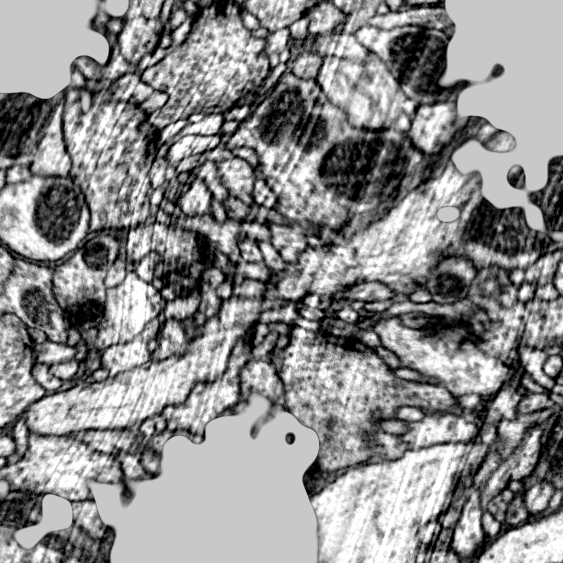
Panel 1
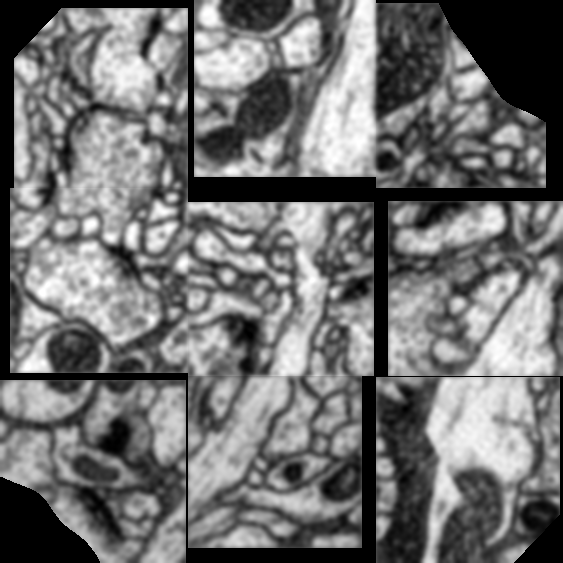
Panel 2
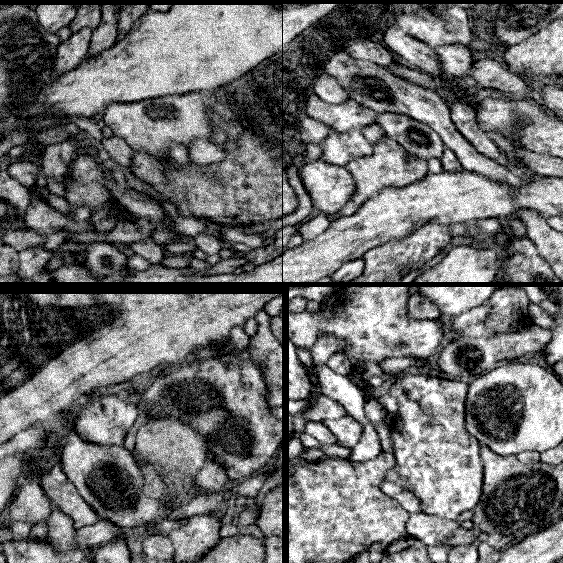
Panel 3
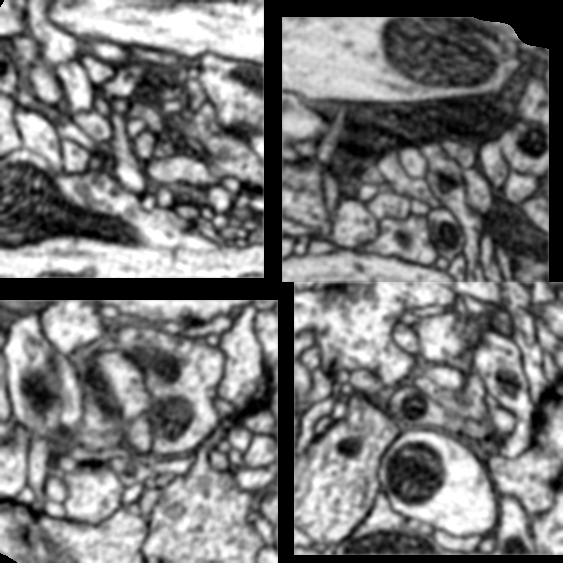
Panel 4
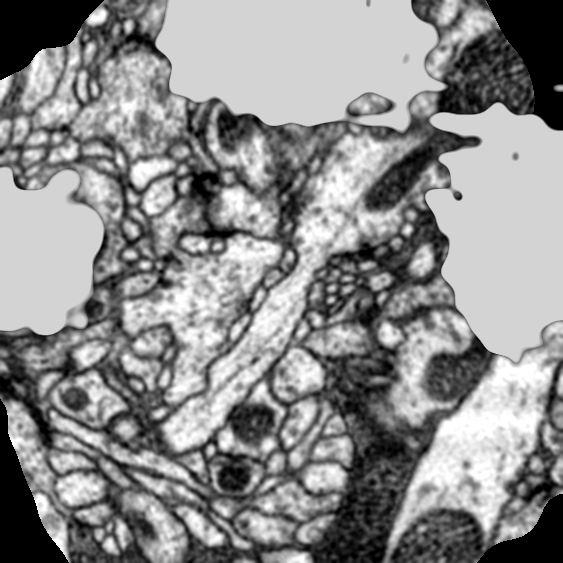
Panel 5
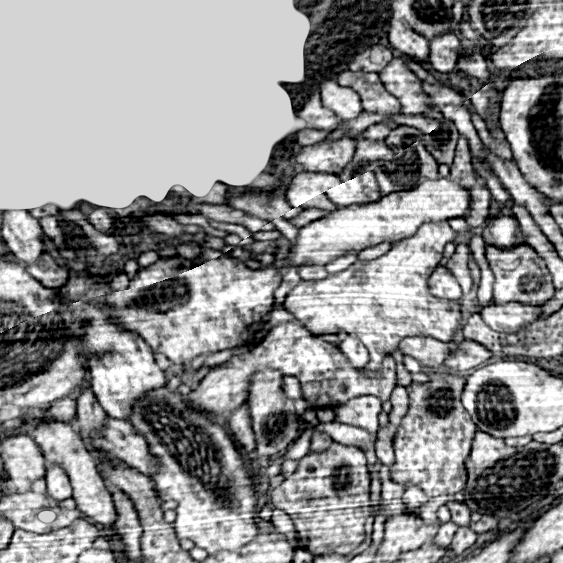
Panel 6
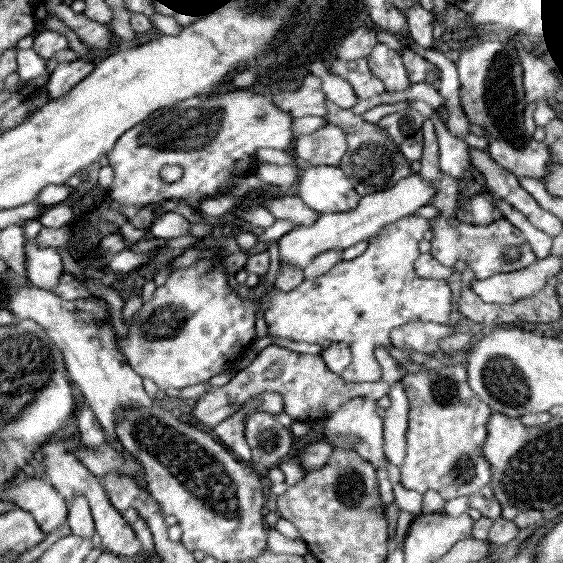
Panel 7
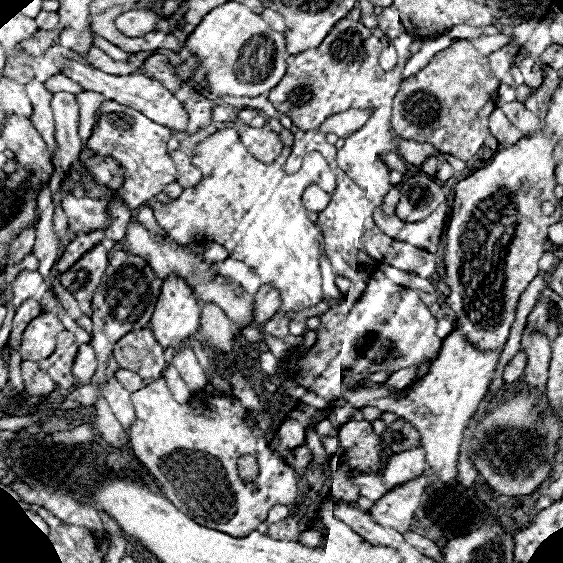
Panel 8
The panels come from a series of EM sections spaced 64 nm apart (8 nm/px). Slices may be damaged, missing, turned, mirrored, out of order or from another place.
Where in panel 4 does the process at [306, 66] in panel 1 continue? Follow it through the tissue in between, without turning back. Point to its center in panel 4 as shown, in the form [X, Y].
[138, 436]

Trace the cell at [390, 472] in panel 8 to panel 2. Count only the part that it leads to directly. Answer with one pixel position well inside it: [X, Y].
[509, 133]

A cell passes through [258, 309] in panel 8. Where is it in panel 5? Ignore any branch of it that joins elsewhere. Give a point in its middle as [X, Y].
[272, 277]

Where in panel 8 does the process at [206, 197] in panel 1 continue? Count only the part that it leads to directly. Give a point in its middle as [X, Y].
[314, 196]

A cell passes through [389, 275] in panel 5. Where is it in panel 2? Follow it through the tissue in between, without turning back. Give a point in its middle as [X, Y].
[350, 258]

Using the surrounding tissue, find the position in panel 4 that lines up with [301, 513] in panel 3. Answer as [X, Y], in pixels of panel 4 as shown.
[179, 516]

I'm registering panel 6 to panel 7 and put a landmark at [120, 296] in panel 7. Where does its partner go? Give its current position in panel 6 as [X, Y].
[105, 283]

